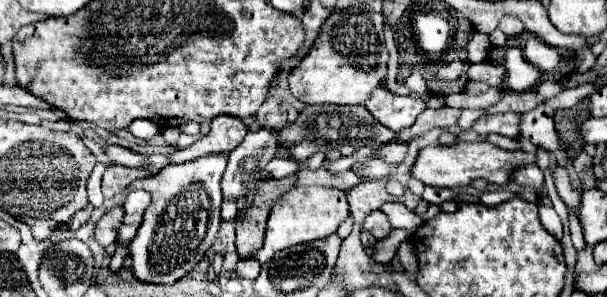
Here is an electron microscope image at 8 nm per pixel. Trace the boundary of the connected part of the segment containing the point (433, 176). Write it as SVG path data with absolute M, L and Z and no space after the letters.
M488 140L458 142L454 146L426 146L418 152L416 162L410 170L412 178L418 178L426 186L434 188L458 188L468 186L476 178L486 178L490 184L504 186L510 182L510 174L524 164L534 164L536 156L530 152L508 152L494 146Z

